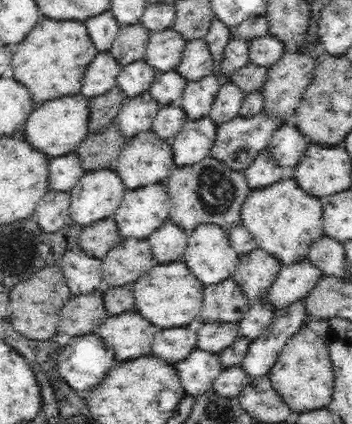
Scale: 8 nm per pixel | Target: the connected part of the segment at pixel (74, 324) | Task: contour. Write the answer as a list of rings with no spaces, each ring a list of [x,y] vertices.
[[[101,291],[72,297],[61,307],[56,334],[73,338],[79,334],[97,333],[106,317]]]

